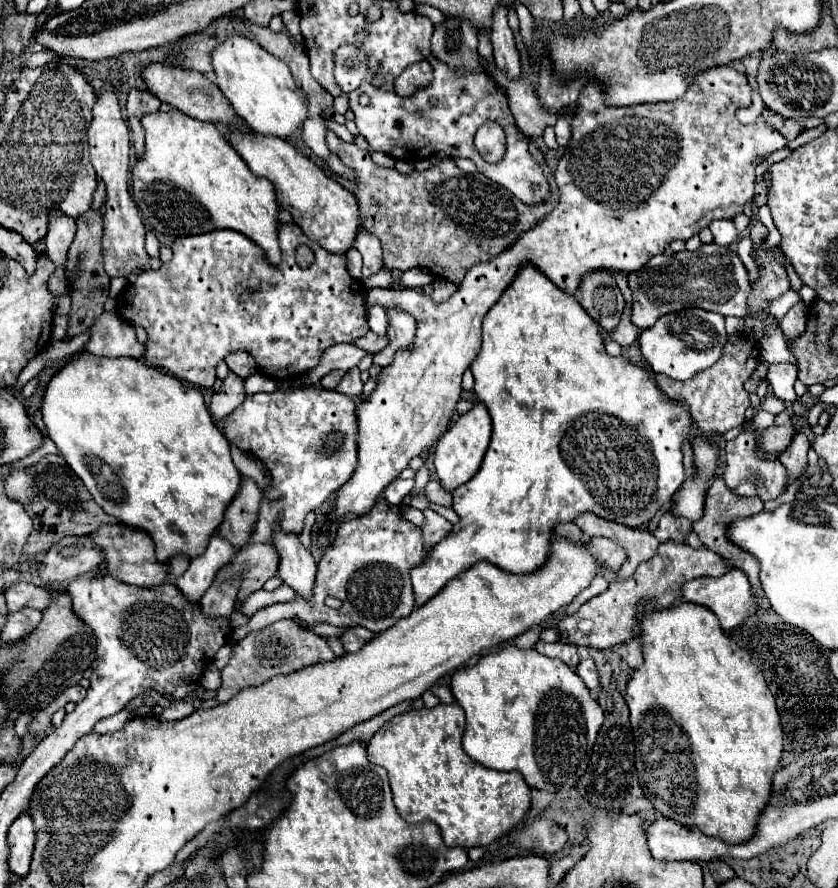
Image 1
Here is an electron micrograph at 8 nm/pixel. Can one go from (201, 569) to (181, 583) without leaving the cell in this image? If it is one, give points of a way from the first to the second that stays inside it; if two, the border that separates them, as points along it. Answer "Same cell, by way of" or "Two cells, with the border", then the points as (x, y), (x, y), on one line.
Same cell, by way of (196, 587)

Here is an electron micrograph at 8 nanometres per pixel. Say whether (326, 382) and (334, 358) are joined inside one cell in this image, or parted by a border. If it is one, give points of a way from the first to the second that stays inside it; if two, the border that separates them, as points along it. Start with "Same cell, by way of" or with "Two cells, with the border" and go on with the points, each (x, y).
Two cells, with the border (319, 385), (321, 378), (325, 374), (331, 372), (331, 370), (339, 369), (344, 370), (346, 373)

